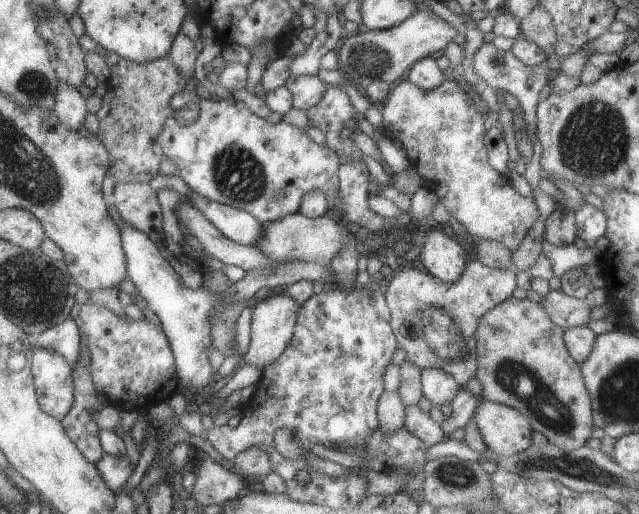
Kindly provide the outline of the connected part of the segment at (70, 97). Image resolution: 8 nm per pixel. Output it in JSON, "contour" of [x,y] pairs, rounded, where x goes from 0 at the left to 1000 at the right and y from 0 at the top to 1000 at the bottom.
{"contour":[[[99,156],[91,161],[86,214],[94,233],[113,253],[130,247],[133,224],[139,218],[135,189],[124,171]]]}

